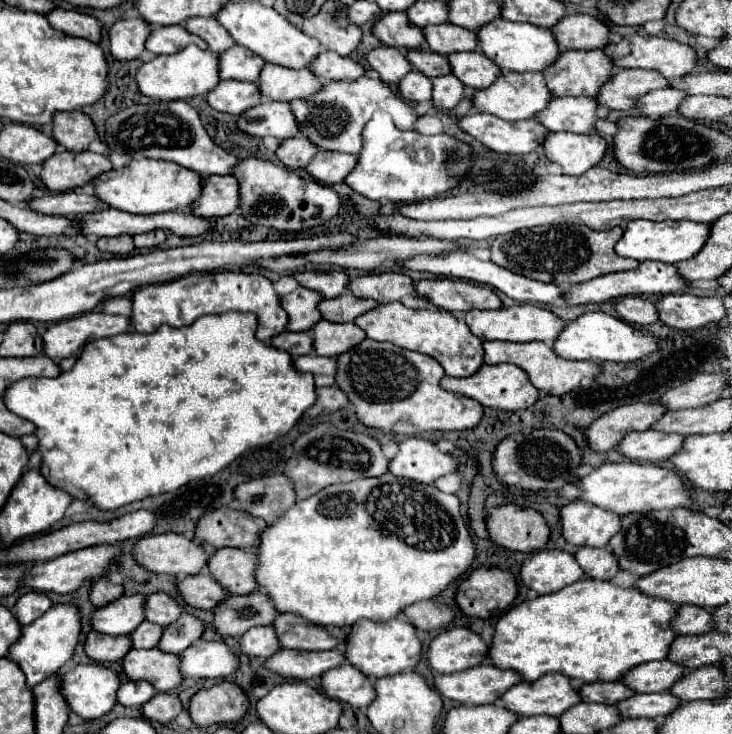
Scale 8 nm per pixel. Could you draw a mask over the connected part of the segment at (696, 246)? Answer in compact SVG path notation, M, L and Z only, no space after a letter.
M636 219L630 221L624 229L624 235L616 243L614 251L620 257L630 257L636 261L662 261L662 263L678 263L694 257L702 245L706 243L710 225L696 223L696 221L646 221L646 219Z

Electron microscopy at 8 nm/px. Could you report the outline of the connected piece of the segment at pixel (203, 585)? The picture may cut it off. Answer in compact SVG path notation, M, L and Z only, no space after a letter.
M206 571L180 581L178 591L188 605L198 609L214 609L216 605L220 605L220 601L230 597L230 593Z

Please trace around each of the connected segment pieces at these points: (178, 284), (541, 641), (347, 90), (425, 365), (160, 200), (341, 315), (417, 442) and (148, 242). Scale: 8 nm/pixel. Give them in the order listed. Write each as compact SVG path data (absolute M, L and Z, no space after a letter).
M206 273L206 275L186 275L182 279L160 283L160 285L146 285L134 291L132 295L132 325L138 333L152 333L160 325L184 327L192 325L202 315L208 313L222 313L222 311L250 311L258 319L256 339L268 343L274 335L282 333L288 315L280 307L280 297L276 295L272 283L258 273Z
M580 579L556 593L528 599L512 607L496 625L496 635L490 647L490 657L500 669L516 669L524 681L536 681L546 673L562 673L572 679L592 681L618 681L636 665L648 661L662 661L670 651L670 643L676 639L672 619L678 613L678 605L644 595L634 587L618 587L610 581Z
M360 77L358 81L330 81L322 87L322 93L292 101L290 105L298 119L302 137L310 139L314 145L318 145L318 149L354 155L362 151L362 129L370 121L374 111L388 111L402 131L414 129L414 123L418 121L418 113L412 105L398 97L386 83L370 77Z
M364 339L336 357L336 385L348 395L356 417L366 427L388 429L400 435L422 431L472 429L482 419L482 405L474 399L442 391L438 385L444 369L428 355L400 349L392 343Z
M138 159L122 169L112 169L98 179L94 179L96 195L114 209L122 209L126 213L162 213L174 211L178 207L190 207L202 191L202 175L186 169L172 161L160 159Z
M344 293L336 299L322 299L318 303L318 311L322 315L322 319L326 321L332 321L332 323L344 323L346 319L356 319L360 317L362 313L370 311L378 307L378 303L374 299L360 299L360 297L354 297L352 293Z
M408 437L400 443L398 455L390 461L390 473L422 483L434 483L438 477L454 473L460 461L440 451L430 439Z
M160 229L154 233L140 233L138 237L134 237L134 245L136 249L152 249L158 247L160 243L166 241L166 233L162 233Z

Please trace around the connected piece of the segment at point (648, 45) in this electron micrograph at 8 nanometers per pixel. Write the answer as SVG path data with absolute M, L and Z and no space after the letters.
M626 37L618 43L610 43L604 53L610 53L614 61L618 61L618 67L640 67L640 69L656 69L660 71L668 81L680 81L684 75L692 73L698 65L696 49L684 43L678 43L674 39L662 39L662 37Z

